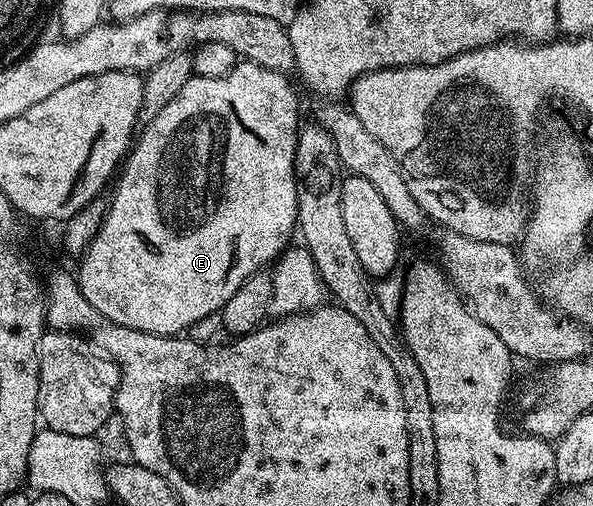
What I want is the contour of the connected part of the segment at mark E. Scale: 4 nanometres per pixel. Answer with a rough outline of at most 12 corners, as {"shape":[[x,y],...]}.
{"shape":[[284,72],[193,75],[75,272],[113,324],[218,315],[297,226]]}

